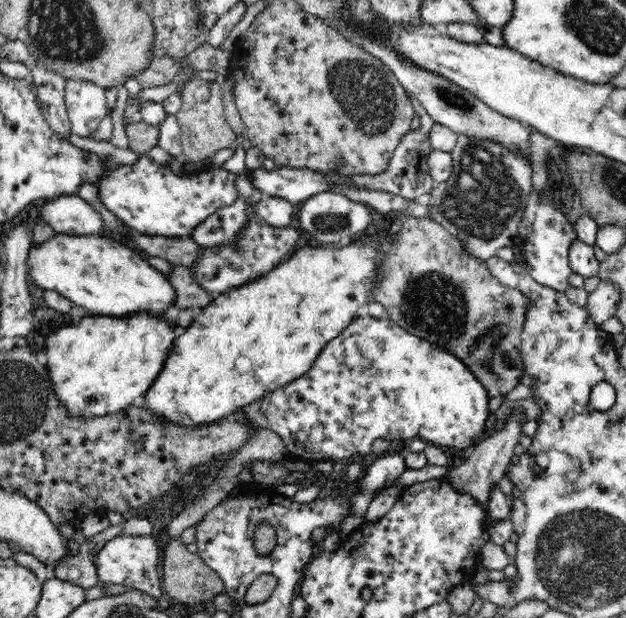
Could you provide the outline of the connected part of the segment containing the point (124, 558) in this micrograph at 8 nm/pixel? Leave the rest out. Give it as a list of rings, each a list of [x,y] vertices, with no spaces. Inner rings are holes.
[[[118,535],[107,541],[102,549],[98,551],[94,559],[98,580],[102,583],[120,583],[130,589],[135,589],[148,594],[150,597],[159,600],[166,597],[160,584],[158,575],[158,559],[160,549],[152,536],[122,536]]]

